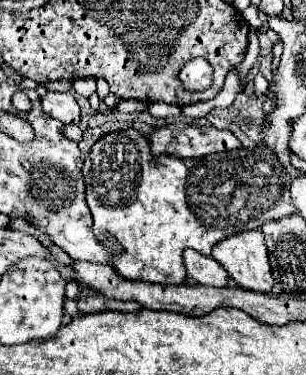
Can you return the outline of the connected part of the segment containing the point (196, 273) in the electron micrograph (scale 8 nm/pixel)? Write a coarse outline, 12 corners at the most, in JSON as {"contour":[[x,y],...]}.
{"contour":[[194,249],[184,251],[188,277],[200,285],[226,287],[226,269]]}

